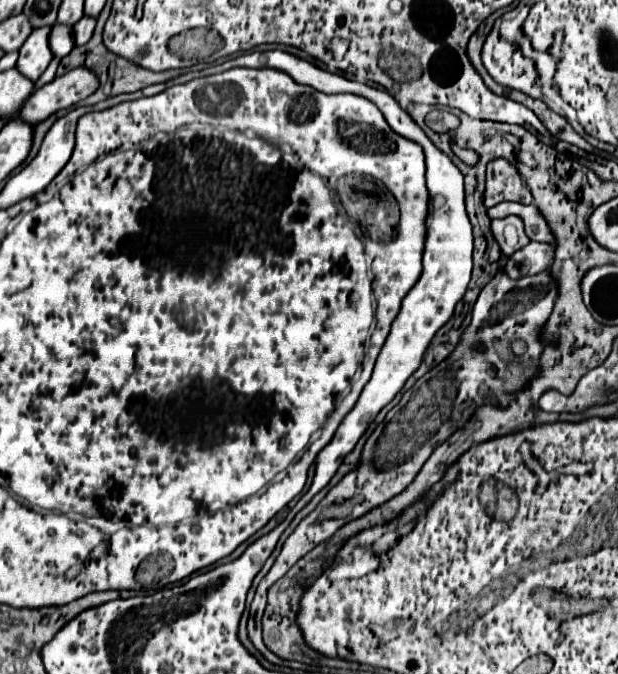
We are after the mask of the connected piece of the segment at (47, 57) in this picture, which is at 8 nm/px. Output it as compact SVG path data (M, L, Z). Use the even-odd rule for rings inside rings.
M35 28L31 36L25 40L25 44L19 50L19 60L17 60L17 70L27 76L31 82L37 82L39 76L45 72L49 66L53 54L47 44L51 28Z

